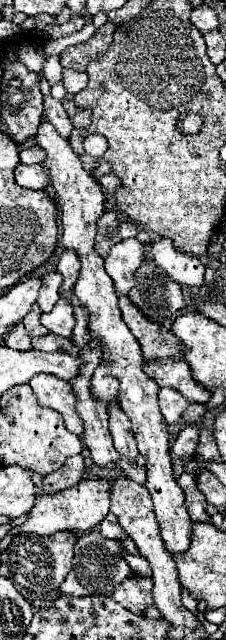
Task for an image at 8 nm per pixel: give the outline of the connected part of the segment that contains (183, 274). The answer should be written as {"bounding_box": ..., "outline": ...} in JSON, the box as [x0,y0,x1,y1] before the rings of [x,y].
{"bounding_box":[149,238,205,286],"outline":[[[161,238],[161,240],[151,242],[151,244],[149,244],[149,254],[151,254],[151,258],[155,260],[155,264],[157,264],[159,268],[163,268],[175,282],[187,284],[187,286],[203,286],[203,282],[205,282],[205,266],[203,266],[203,262],[201,262],[199,258],[195,258],[195,256],[179,254],[179,252],[171,246],[171,240]]]}

